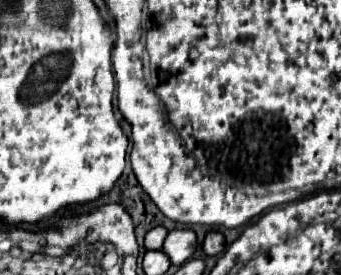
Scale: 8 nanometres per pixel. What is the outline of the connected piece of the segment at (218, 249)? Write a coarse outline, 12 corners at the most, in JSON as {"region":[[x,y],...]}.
{"region":[[209,232],[203,240],[205,256],[217,256],[225,250],[221,232]]}

